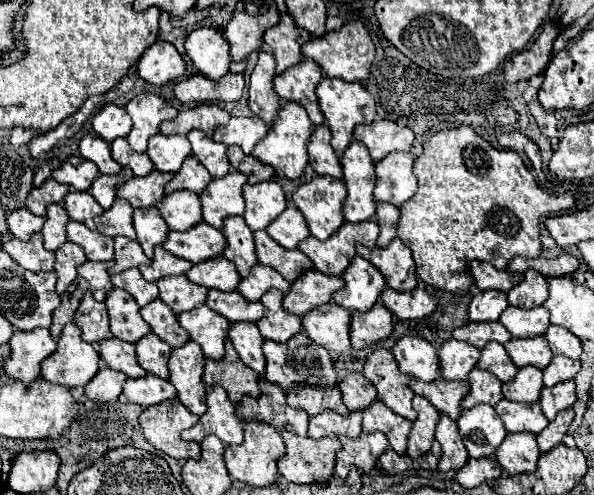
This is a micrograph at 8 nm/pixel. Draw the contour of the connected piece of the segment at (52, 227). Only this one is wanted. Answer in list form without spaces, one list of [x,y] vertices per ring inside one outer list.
[[[60,203],[48,205],[46,223],[44,223],[44,229],[42,229],[44,247],[48,251],[56,251],[62,243],[66,243],[66,225],[68,225],[68,221],[70,221],[70,217],[68,217],[66,209]]]

